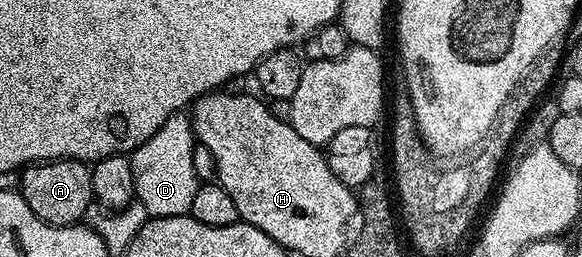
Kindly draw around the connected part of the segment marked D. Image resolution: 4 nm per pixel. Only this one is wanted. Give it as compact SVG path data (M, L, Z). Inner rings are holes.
M187 112L170 115L146 143L142 143L130 154L134 175L134 197L149 217L183 217L191 214L198 178L194 171L194 147L196 132L192 130L192 119Z

